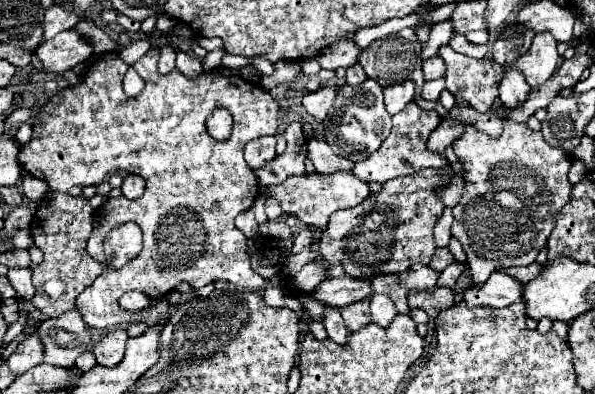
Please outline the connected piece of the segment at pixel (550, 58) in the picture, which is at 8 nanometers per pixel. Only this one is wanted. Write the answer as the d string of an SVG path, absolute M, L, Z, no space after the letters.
M537 33L529 51L515 59L511 65L501 65L501 73L517 69L525 75L525 81L531 87L539 87L553 75L557 63L559 63L557 41L549 33Z

